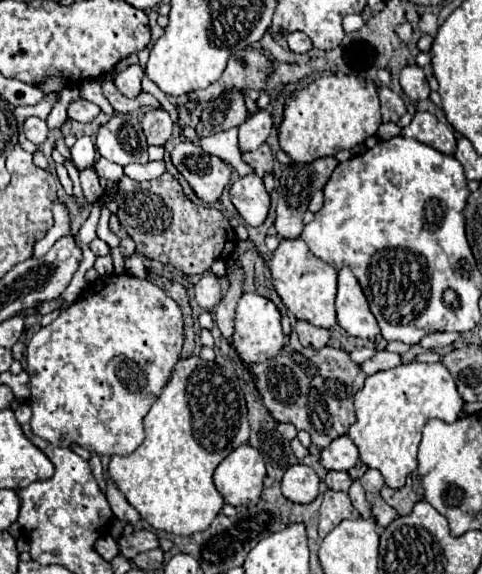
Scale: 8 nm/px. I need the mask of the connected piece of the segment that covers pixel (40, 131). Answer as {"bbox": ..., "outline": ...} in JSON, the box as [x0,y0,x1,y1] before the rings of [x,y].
{"bbox":[25,117,49,145],"outline":[[[37,117],[27,119],[27,121],[25,121],[25,135],[27,135],[31,141],[35,141],[37,145],[43,143],[43,141],[47,139],[47,135],[49,135],[47,123],[41,121],[41,119],[37,119]]]}

